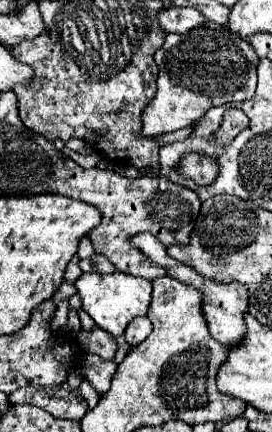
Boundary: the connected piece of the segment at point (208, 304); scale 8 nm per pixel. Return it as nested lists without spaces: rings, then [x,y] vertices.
[[[142,233],[142,235],[134,235],[134,239],[130,239],[132,247],[138,247],[138,251],[142,251],[148,259],[152,259],[154,263],[158,263],[160,267],[166,269],[166,275],[196,287],[202,293],[202,313],[206,317],[210,335],[222,343],[224,347],[232,347],[236,345],[244,333],[246,333],[246,325],[244,325],[244,313],[248,311],[248,289],[236,281],[232,283],[214,283],[214,279],[206,279],[202,275],[198,275],[198,271],[194,271],[192,267],[186,267],[184,263],[178,263],[176,259],[172,259],[170,255],[166,255],[166,247],[150,233]]]

